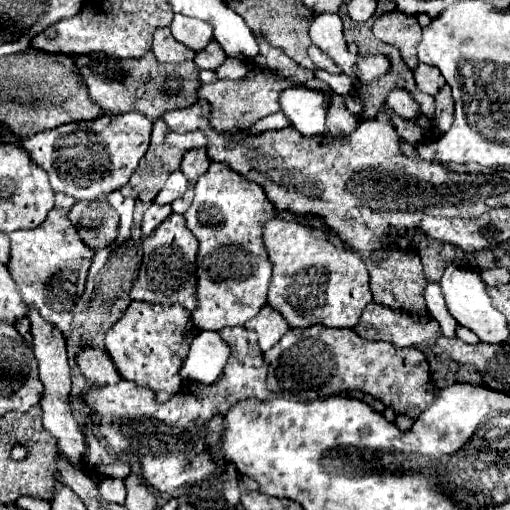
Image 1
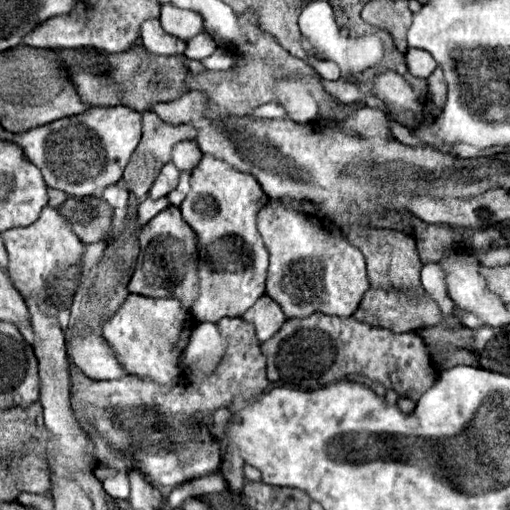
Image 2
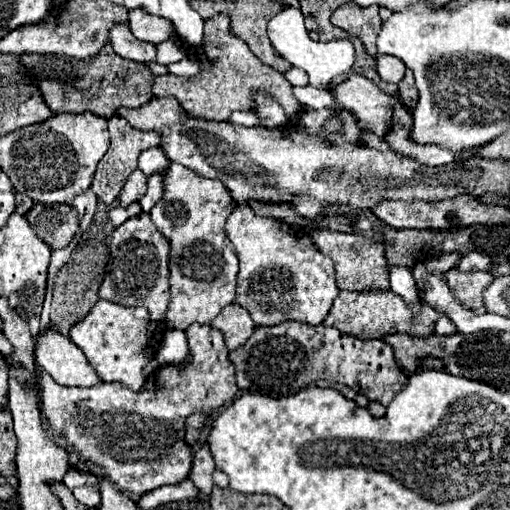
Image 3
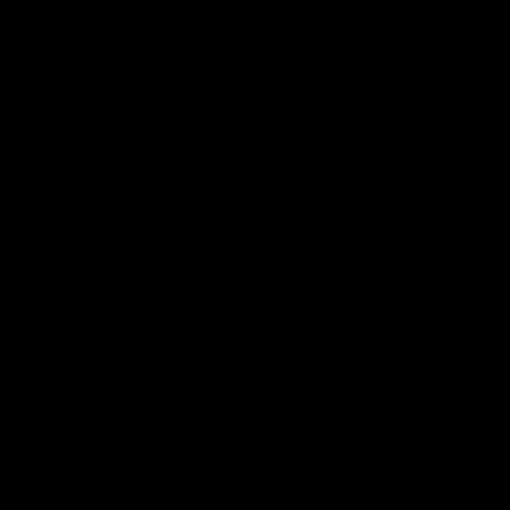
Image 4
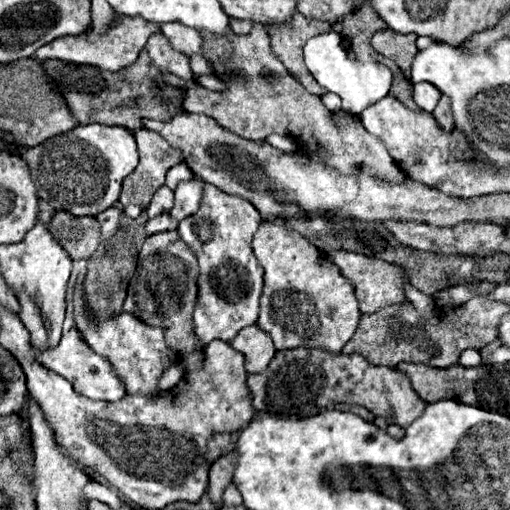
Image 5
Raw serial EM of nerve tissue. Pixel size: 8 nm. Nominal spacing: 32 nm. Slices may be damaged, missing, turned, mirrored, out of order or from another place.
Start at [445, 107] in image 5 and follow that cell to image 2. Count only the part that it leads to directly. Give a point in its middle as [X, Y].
[437, 87]

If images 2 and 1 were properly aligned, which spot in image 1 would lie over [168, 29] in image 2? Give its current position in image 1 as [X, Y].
[179, 37]

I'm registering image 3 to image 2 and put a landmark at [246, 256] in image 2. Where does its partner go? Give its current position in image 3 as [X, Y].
[215, 263]

